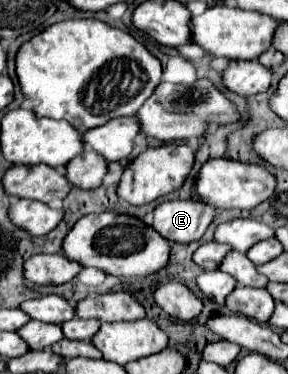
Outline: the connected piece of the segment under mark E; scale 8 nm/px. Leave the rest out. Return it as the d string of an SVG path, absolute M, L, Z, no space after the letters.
M165 200L153 210L151 228L169 242L199 240L215 216L215 208L193 200Z

